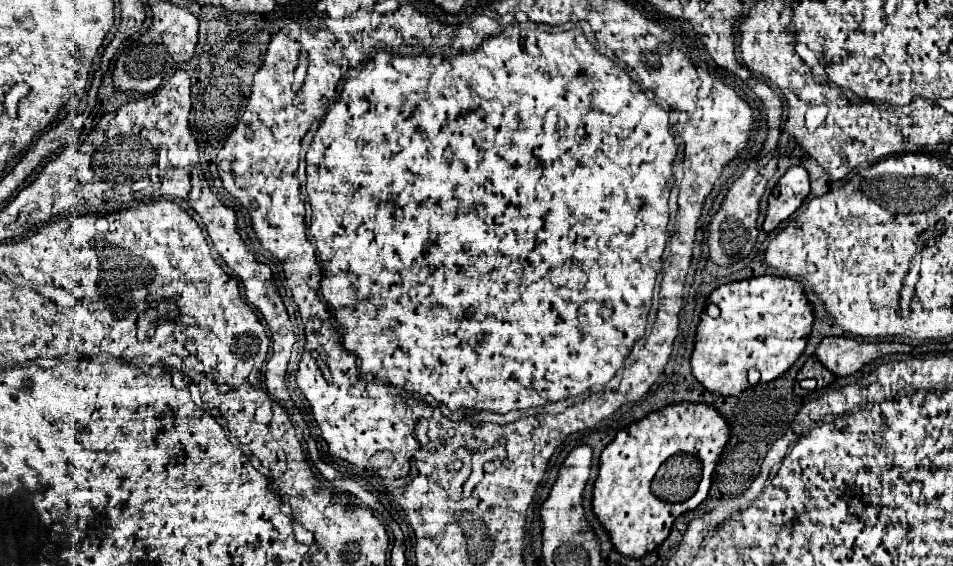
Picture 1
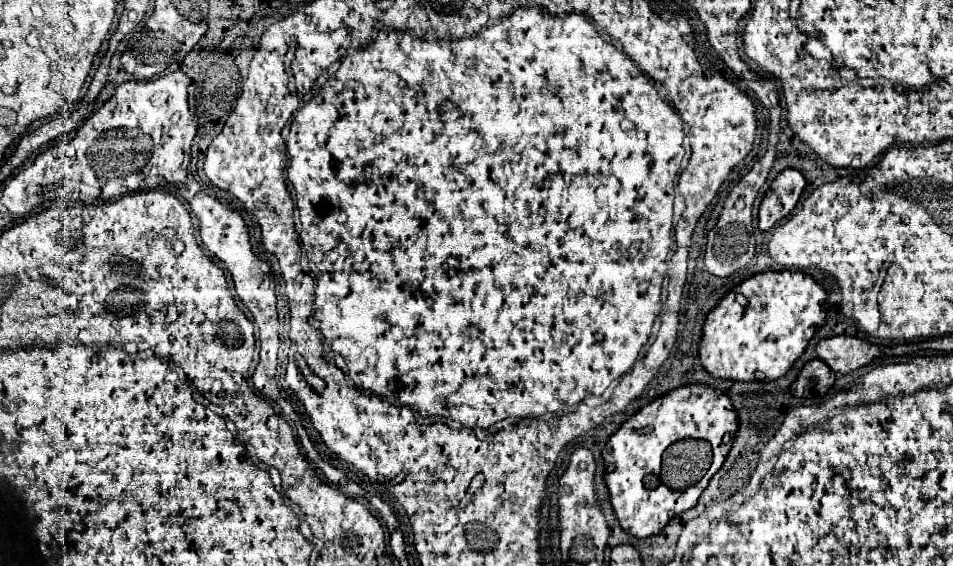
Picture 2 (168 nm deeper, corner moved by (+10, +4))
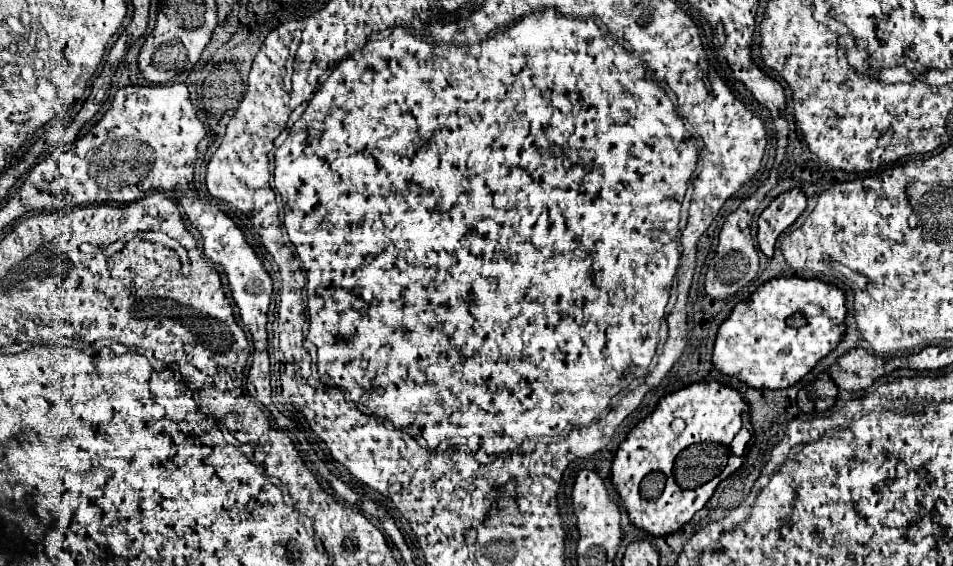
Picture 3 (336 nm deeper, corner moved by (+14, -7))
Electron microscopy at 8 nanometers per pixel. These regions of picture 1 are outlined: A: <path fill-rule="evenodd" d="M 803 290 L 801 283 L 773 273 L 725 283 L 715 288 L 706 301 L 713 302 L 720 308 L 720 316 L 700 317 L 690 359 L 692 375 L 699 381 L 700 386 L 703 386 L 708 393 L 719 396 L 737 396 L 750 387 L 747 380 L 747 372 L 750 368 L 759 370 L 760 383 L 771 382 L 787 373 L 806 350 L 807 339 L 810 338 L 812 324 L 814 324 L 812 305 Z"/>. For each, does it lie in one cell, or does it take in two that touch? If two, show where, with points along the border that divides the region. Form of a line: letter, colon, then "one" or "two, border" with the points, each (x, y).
A: one

